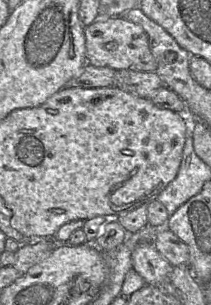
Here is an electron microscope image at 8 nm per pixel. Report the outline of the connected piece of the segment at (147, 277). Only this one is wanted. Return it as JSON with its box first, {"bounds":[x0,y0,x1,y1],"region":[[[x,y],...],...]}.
{"bounds":[131,242,173,286],"region":[[[142,242],[131,254],[133,269],[146,284],[158,286],[171,273],[173,266],[161,255],[152,242]]]}

